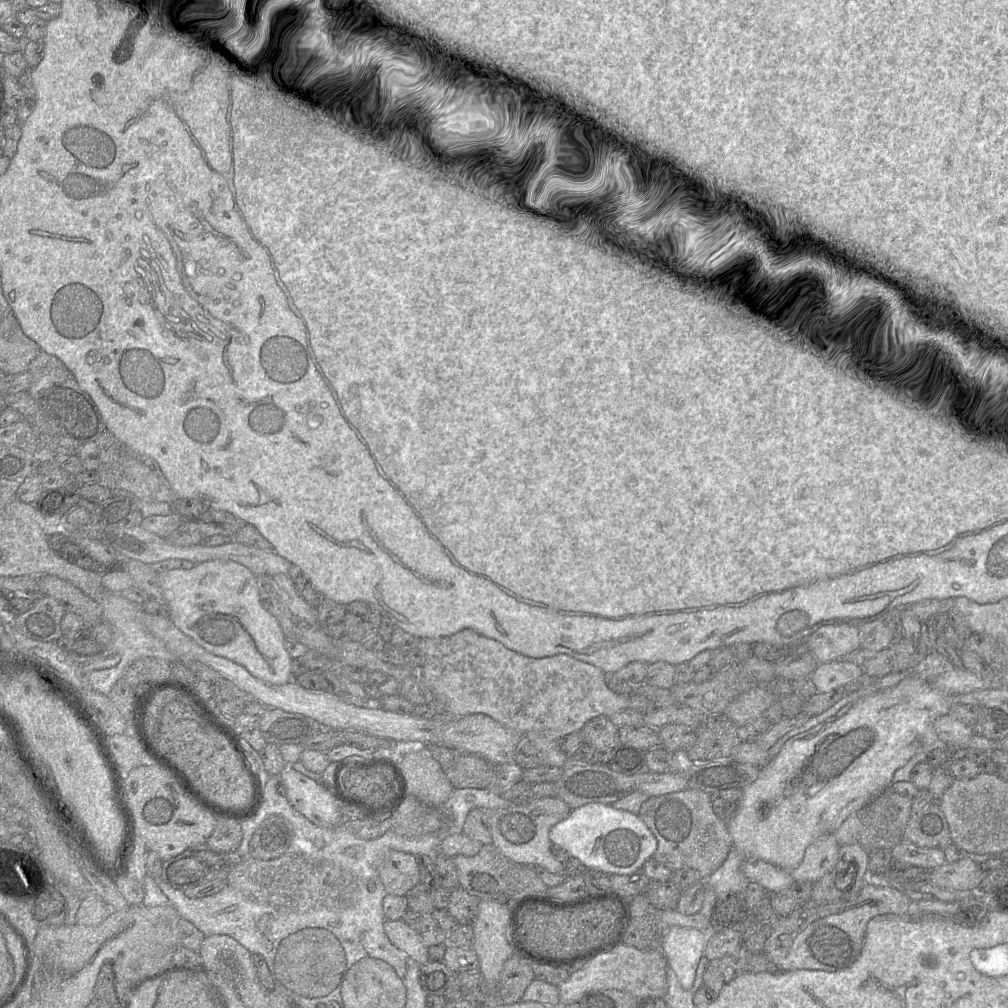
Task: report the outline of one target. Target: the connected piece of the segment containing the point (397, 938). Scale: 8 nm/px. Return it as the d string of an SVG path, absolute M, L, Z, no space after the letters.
M386 919L384 931L394 946L407 953L420 966L429 961L428 949L422 942L421 933L411 929L403 920Z

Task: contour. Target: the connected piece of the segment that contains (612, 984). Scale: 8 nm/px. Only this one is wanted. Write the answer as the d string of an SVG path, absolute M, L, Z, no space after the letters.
M626 944L602 953L586 963L561 985L559 991L560 1006L578 1003L583 995L593 990L616 989L627 992L638 1000L648 997L663 998L668 990L667 960L661 950L641 951Z

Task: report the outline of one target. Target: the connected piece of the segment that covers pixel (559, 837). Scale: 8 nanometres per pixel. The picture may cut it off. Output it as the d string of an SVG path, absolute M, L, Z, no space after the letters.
M601 803L572 809L565 820L550 829L549 838L554 847L579 859L587 869L607 875L630 874L641 869L657 849L655 835L638 815Z

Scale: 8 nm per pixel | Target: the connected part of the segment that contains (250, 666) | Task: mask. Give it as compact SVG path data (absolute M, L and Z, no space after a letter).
M207 561L191 569L159 572L158 578L169 619L202 648L231 660L267 683L283 685L292 680L292 658L287 650L286 635L276 616L262 604L258 577L248 568L232 561Z

